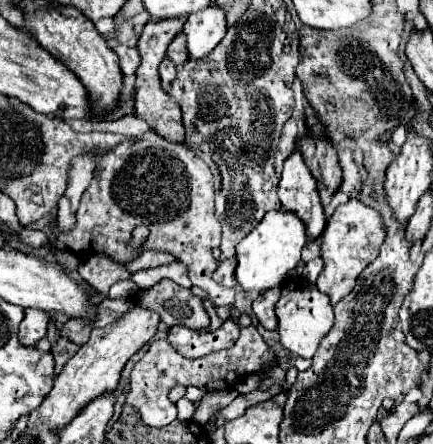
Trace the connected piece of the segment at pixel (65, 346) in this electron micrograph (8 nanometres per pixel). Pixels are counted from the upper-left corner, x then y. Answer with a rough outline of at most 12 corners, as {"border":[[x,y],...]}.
{"border":[[61,337],[50,351],[54,356],[55,375],[65,361],[79,351],[79,345]]}

